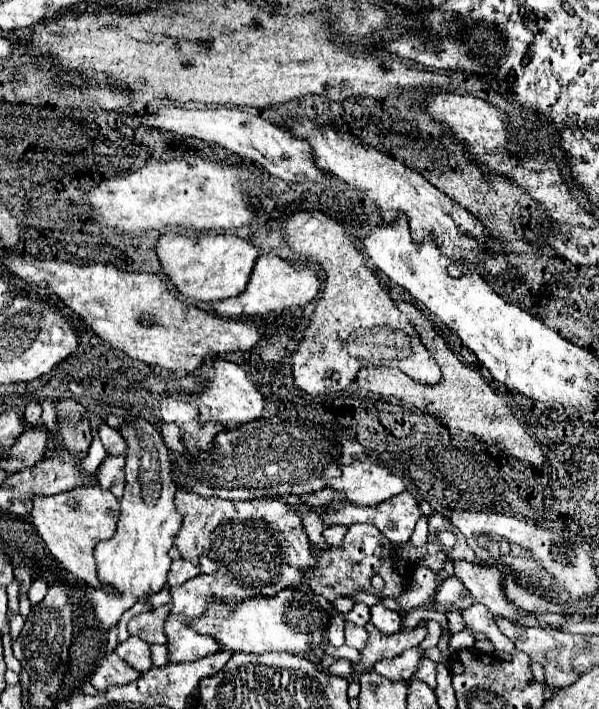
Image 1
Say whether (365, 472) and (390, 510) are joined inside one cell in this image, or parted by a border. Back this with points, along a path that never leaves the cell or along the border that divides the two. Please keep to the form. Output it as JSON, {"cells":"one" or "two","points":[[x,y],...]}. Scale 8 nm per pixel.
{"cells":"two","points":[[346,500],[349,500],[353,505],[374,507],[379,505],[379,503],[390,501],[399,493],[407,490]]}

